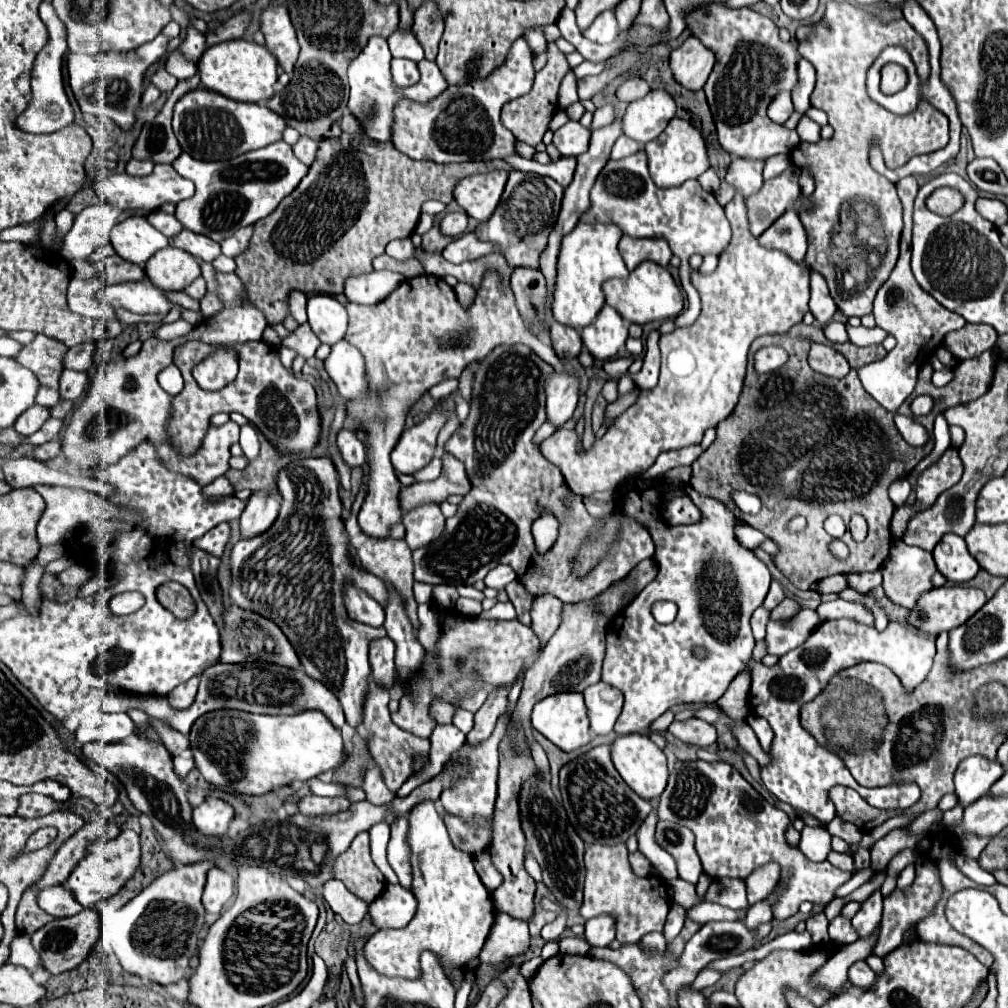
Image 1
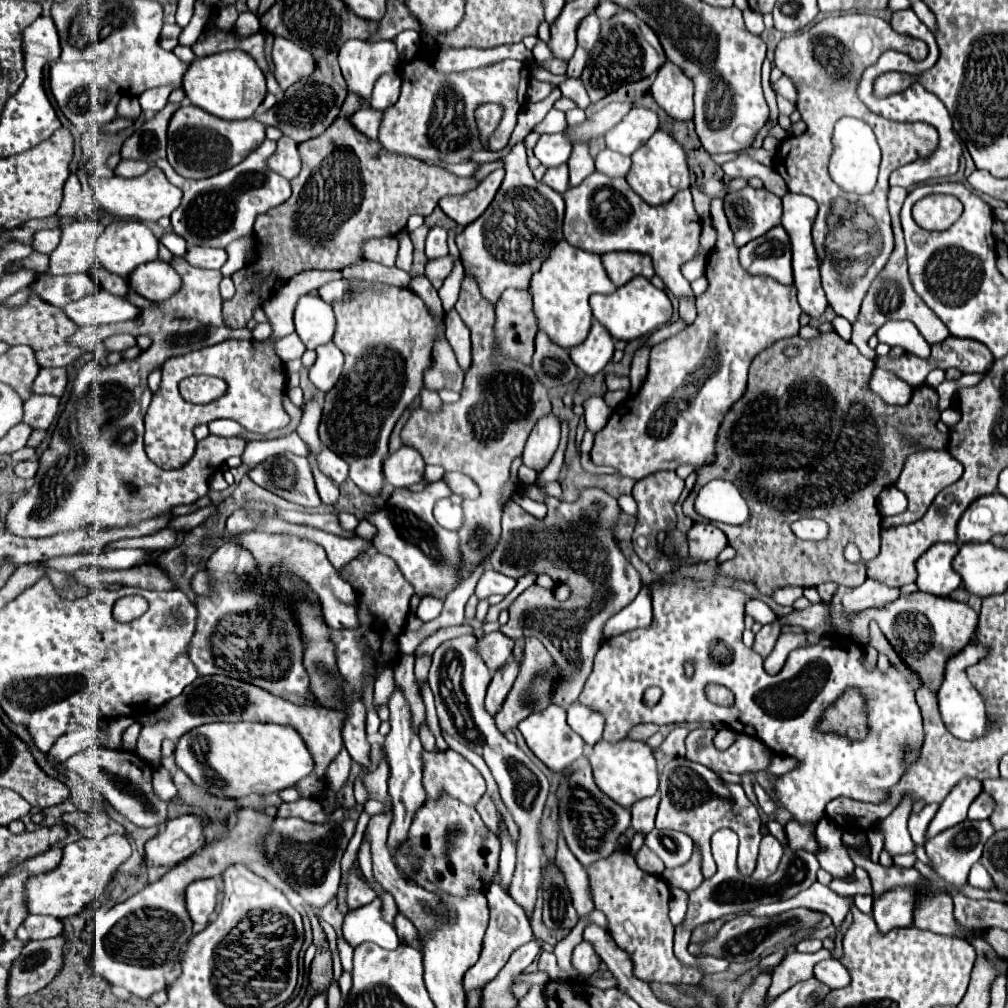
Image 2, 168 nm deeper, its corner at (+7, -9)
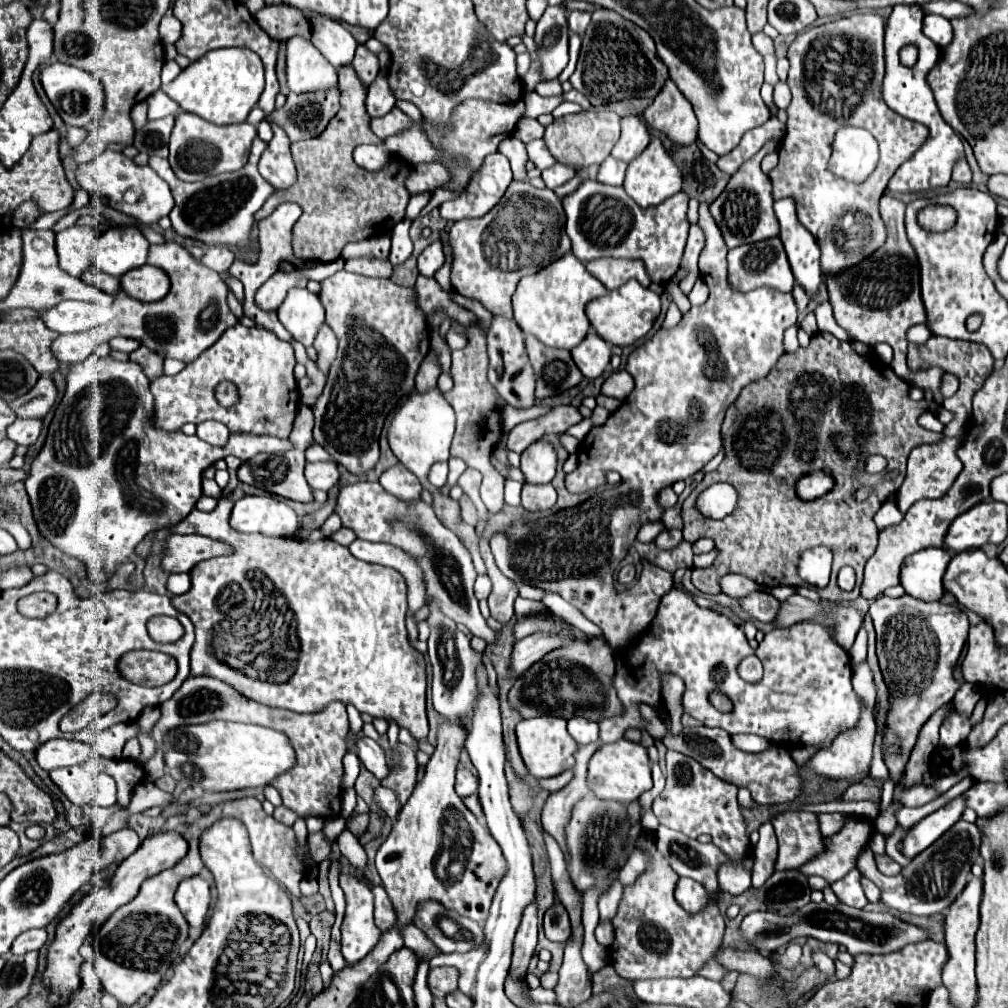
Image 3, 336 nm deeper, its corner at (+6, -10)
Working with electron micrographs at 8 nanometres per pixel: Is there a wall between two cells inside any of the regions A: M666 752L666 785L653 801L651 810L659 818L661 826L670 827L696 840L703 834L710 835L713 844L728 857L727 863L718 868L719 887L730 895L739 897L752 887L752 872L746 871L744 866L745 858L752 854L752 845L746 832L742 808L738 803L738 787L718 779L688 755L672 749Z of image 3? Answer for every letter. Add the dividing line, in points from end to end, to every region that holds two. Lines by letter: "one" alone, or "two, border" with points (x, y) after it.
A: one

